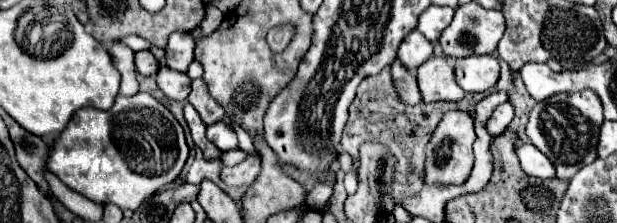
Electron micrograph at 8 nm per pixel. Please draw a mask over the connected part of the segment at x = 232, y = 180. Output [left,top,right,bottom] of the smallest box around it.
[221,153,259,187]

